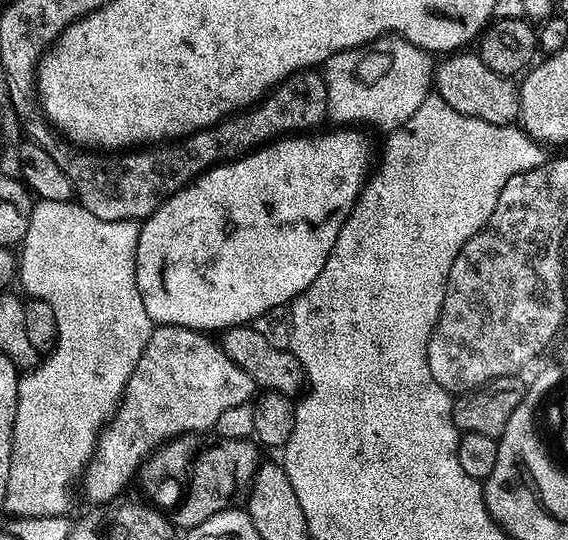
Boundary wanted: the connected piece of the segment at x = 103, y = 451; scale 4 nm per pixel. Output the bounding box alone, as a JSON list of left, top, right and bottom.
[82,324,254,506]

